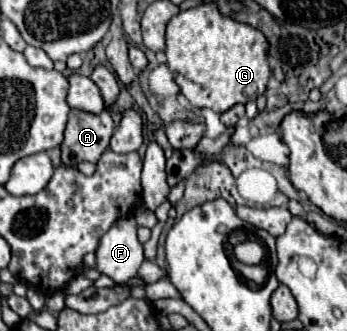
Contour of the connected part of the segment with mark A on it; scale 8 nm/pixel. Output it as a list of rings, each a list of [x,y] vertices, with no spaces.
[[[71,110],[65,128],[65,138],[61,142],[63,162],[69,166],[77,166],[77,162],[81,160],[97,162],[101,154],[109,148],[113,130],[115,124],[107,110],[103,110],[103,114]]]

